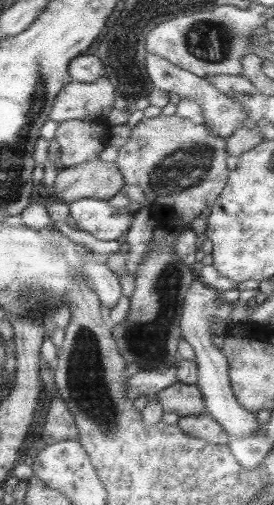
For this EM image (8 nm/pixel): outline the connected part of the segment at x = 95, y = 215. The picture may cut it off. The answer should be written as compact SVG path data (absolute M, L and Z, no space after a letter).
M79 199L67 204L73 228L83 229L99 241L122 241L132 217L129 208L113 208L107 200Z

